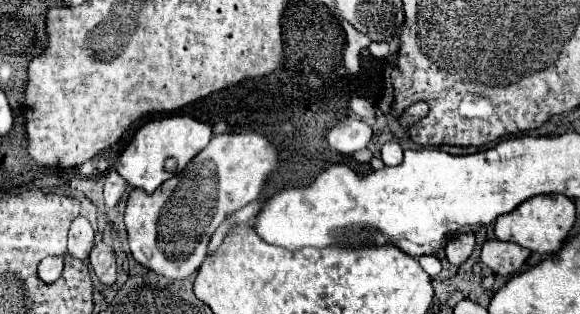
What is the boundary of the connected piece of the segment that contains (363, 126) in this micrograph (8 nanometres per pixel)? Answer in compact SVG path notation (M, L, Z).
M343 119L327 133L327 143L331 149L339 151L341 155L351 155L361 151L371 141L371 127L361 119Z

